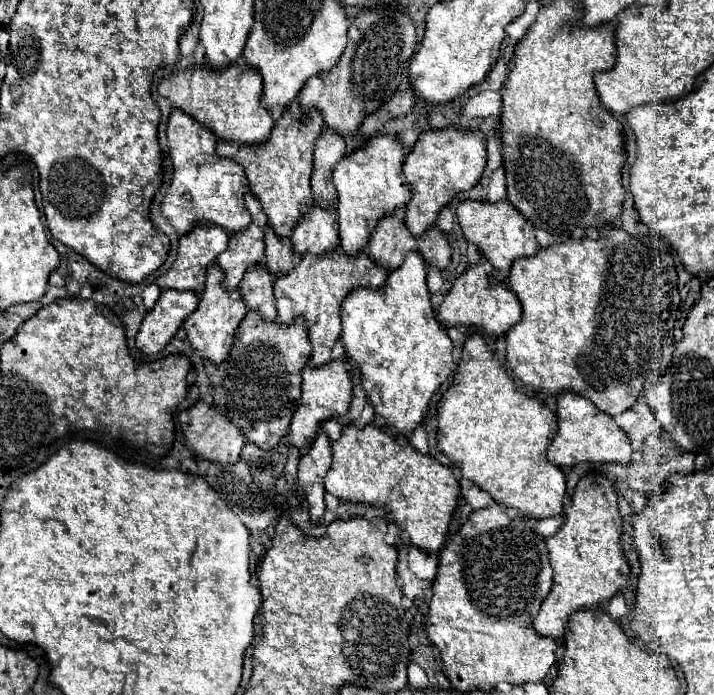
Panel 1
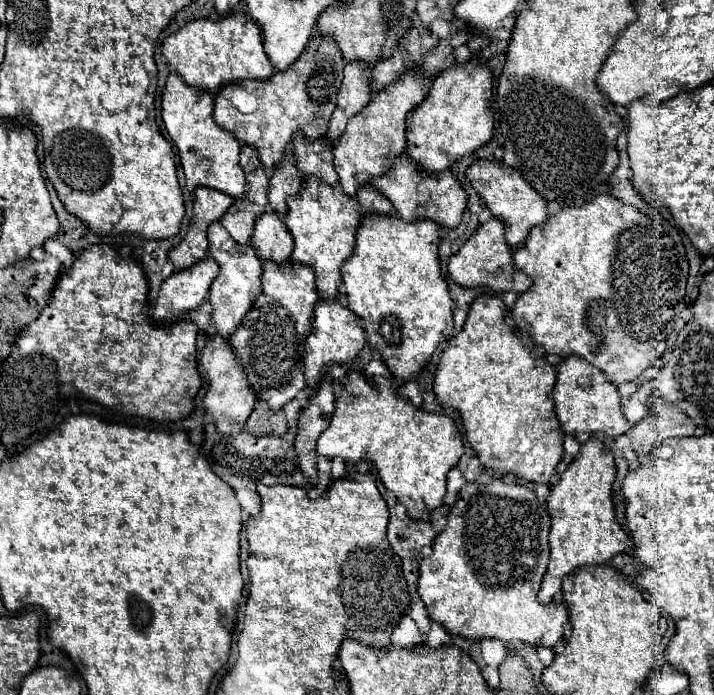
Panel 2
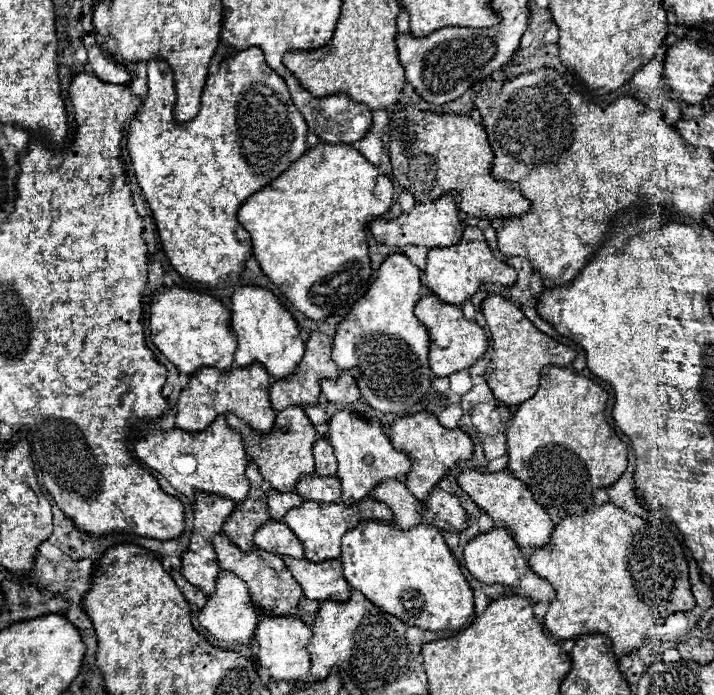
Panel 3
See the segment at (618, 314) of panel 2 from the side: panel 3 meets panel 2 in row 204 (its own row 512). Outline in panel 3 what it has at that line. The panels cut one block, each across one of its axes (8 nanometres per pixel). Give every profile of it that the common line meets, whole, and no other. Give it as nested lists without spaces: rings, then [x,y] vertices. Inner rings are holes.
[[[606,502],[606,504],[602,504],[602,506],[592,504],[592,506],[590,506],[588,510],[584,510],[582,514],[570,514],[570,516],[566,516],[564,520],[560,520],[560,524],[554,528],[554,532],[552,532],[548,544],[542,546],[542,548],[534,548],[534,550],[532,550],[532,554],[530,554],[530,558],[528,558],[528,564],[530,564],[530,568],[532,568],[538,576],[546,578],[546,580],[554,586],[554,590],[556,590],[556,598],[554,598],[554,602],[550,602],[550,608],[548,608],[546,618],[544,618],[544,624],[546,624],[546,628],[550,630],[550,634],[552,634],[556,640],[568,640],[568,638],[576,638],[576,636],[592,634],[592,632],[606,634],[606,636],[612,640],[612,644],[614,644],[614,654],[618,654],[618,658],[620,658],[620,654],[630,654],[632,650],[640,648],[640,646],[644,644],[644,640],[646,640],[646,632],[648,632],[652,626],[664,622],[670,614],[674,614],[674,612],[688,612],[688,610],[694,608],[694,596],[692,596],[692,592],[690,592],[690,582],[688,582],[688,562],[686,562],[684,546],[682,546],[682,542],[678,540],[678,534],[674,532],[674,528],[664,526],[664,524],[652,526],[650,522],[642,520],[642,518],[636,516],[636,514],[630,514],[630,512],[622,510],[620,506],[616,506],[616,504],[612,504],[612,502]]]

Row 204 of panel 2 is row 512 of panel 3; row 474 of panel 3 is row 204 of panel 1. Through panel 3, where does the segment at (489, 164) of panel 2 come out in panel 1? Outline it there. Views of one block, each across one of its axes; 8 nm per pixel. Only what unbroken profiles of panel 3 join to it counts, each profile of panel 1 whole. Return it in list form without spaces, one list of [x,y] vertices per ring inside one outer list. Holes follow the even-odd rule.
[[[464,200],[456,208],[456,216],[464,230],[468,242],[474,242],[478,250],[492,262],[494,280],[504,282],[508,278],[510,266],[522,256],[532,256],[540,250],[534,236],[534,226],[512,206],[510,200],[490,202],[490,200]]]

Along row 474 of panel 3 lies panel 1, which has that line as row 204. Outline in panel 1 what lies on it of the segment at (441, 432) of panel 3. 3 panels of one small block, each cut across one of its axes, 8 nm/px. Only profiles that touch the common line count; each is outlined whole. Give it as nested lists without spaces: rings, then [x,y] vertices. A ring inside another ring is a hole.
[[[448,126],[440,130],[430,130],[418,136],[416,144],[404,158],[402,172],[410,182],[412,198],[406,206],[406,226],[412,234],[420,236],[426,228],[434,226],[438,212],[446,206],[454,194],[470,190],[482,176],[486,168],[486,136],[482,130],[462,130],[458,126]]]

